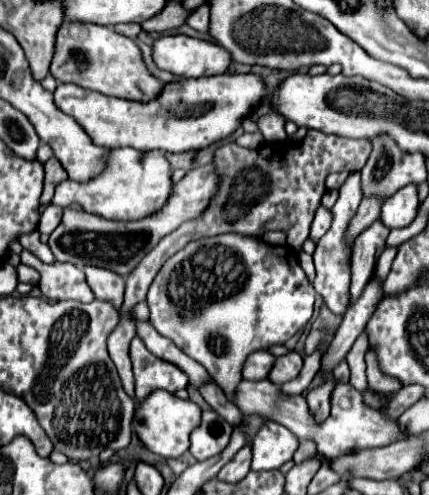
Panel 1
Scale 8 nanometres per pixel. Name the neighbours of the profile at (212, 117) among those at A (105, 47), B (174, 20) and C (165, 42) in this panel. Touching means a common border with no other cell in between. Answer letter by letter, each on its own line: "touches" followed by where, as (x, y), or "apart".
A: touches (108, 94)
B: apart
C: touches (205, 75)

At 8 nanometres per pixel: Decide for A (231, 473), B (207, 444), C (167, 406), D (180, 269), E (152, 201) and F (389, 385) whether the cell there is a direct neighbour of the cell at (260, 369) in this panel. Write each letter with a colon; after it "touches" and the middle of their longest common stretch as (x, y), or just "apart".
A: apart
B: apart
C: apart
D: touches (245, 359)
E: apart
F: apart

